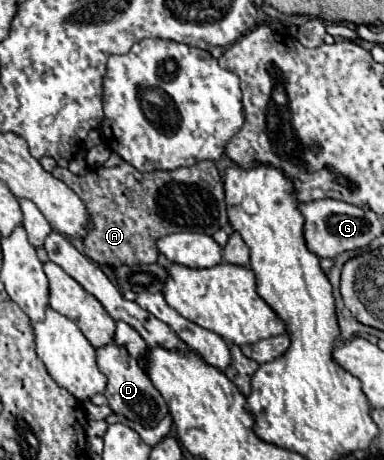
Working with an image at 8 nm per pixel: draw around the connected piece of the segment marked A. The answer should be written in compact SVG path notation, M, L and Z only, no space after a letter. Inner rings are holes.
M121 161L117 167L101 165L97 169L89 169L83 177L73 175L65 167L55 167L51 175L63 181L87 205L89 225L81 245L83 245L83 253L99 265L111 265L111 267L149 265L155 263L155 241L169 233L193 231L193 233L213 235L219 229L229 229L223 183L213 161L199 161L193 167L179 167L173 171L151 171L151 173L137 171L133 165Z

